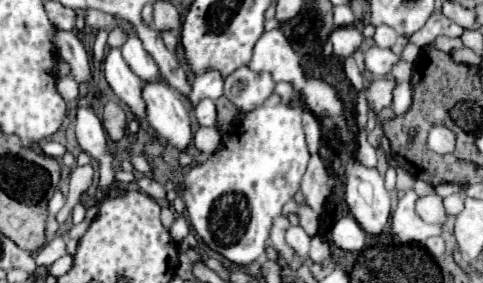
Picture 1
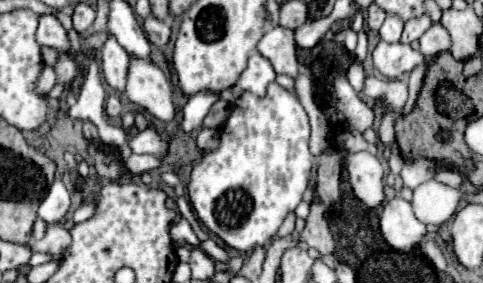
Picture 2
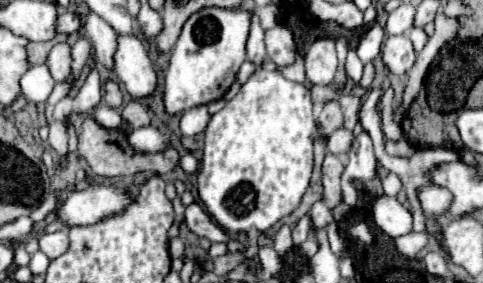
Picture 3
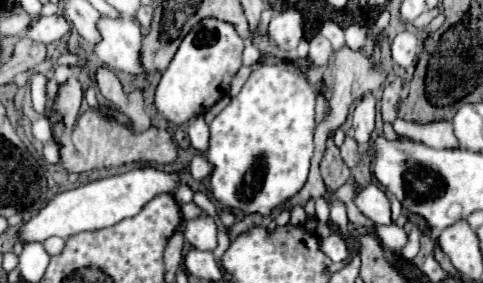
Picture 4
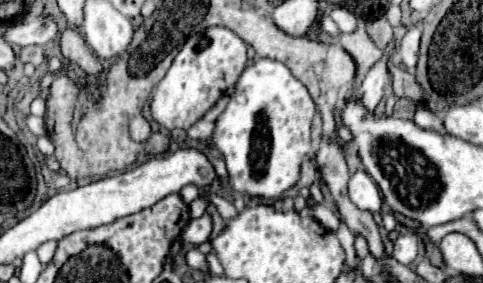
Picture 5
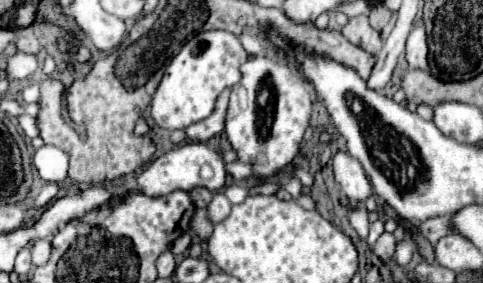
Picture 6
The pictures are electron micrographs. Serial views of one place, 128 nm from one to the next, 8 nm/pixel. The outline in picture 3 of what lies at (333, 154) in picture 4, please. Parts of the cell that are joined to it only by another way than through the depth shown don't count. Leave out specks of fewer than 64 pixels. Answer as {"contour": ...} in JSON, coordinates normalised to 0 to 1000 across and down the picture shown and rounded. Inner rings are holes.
{"contour":[[[675,551],[667,587],[667,650],[671,650],[671,714],[675,728],[696,728],[708,707],[704,678],[704,622],[712,608],[712,580],[700,551]]]}

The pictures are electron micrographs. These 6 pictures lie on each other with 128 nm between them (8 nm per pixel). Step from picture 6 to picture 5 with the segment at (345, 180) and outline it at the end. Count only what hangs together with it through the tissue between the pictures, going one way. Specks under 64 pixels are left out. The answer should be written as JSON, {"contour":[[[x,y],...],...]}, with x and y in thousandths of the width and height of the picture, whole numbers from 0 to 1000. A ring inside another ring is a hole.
{"contour":[[[741,601],[725,622],[720,693],[749,742],[783,749],[791,728],[791,700],[787,700],[787,671],[783,671],[778,643],[749,601]]]}

